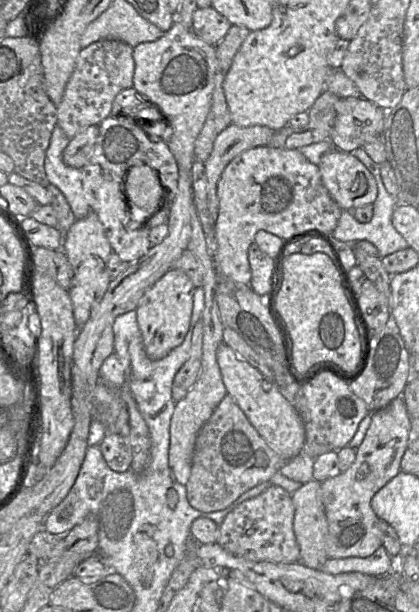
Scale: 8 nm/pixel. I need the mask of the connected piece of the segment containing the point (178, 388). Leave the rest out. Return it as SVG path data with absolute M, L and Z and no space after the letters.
M201 316L201 319L196 322L192 331L189 357L177 371L172 382L171 397L175 403L186 395L199 376L201 370L202 340L203 323Z

